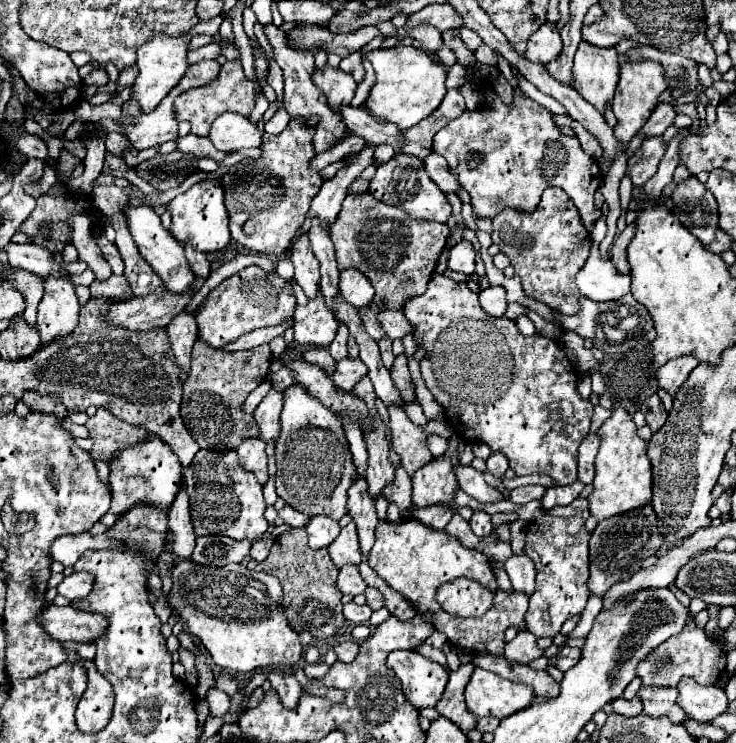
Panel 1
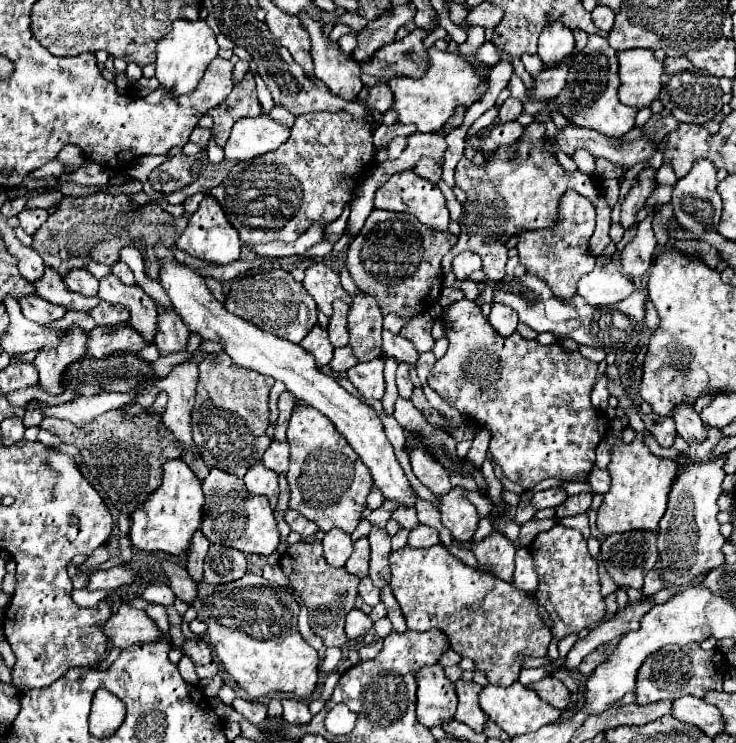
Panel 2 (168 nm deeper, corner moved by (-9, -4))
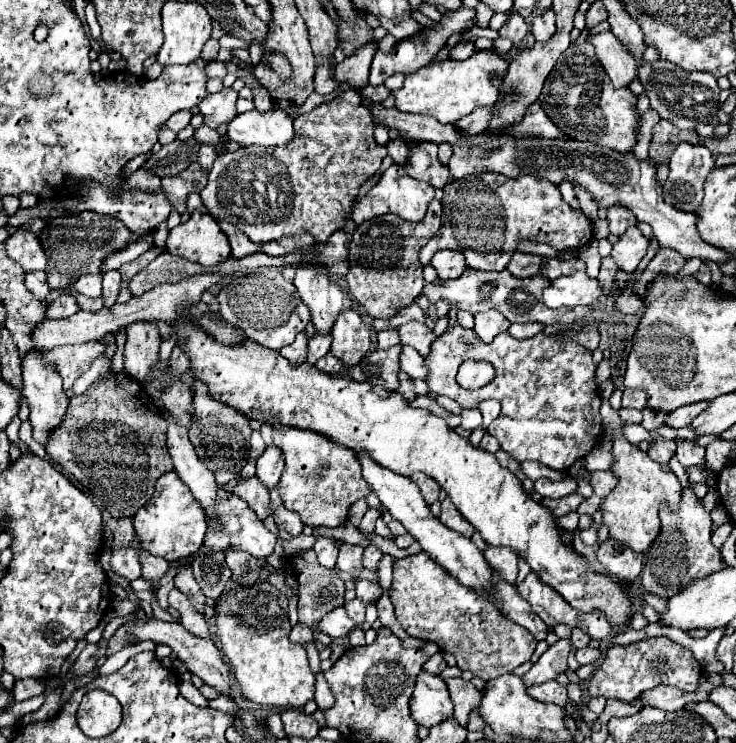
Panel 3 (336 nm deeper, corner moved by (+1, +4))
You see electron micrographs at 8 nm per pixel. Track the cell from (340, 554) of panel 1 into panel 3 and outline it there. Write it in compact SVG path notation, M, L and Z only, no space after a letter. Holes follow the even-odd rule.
M341 543L341 547L339 547L339 559L337 559L337 569L339 571L347 571L351 575L359 575L359 571L363 569L361 555L363 555L363 547L361 545Z

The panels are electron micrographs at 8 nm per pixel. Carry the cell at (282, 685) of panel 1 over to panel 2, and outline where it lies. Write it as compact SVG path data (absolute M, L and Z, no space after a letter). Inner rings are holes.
M285 699L283 703L283 719L291 725L307 725L311 721L311 713L307 703L295 701L295 699Z

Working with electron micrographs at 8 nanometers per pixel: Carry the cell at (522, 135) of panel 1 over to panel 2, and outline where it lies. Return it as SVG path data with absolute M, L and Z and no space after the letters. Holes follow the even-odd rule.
M535 121L529 127L525 127L523 137L507 147L500 147L495 157L487 159L483 167L473 165L471 159L461 159L455 169L455 181L457 187L461 187L467 193L467 203L463 203L463 215L459 219L461 233L457 243L451 247L451 251L443 257L441 269L443 273L451 273L451 261L461 251L473 251L483 261L483 273L491 281L499 281L505 277L505 263L507 263L507 247L505 243L521 233L521 231L535 231L535 229L551 229L555 227L559 219L559 201L567 189L577 191L579 195L587 197L595 211L597 211L597 225L595 233L589 241L589 253L597 257L609 243L609 225L611 225L611 209L601 195L601 189L597 189L595 179L575 171L565 173L555 155L543 151L545 143L545 125Z

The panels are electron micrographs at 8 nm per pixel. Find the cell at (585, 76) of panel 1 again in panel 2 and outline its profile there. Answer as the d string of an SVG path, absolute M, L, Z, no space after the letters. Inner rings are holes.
M589 35L589 43L579 51L571 61L571 73L567 75L567 87L557 95L559 113L573 125L583 129L593 129L603 135L623 137L627 131L635 127L637 109L623 105L617 99L619 89L619 73L617 73L617 55L611 45L599 37Z

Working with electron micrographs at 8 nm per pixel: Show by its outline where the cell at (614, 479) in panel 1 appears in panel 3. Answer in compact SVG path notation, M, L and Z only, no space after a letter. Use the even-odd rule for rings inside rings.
M619 433L613 439L613 459L615 463L611 467L611 473L617 477L619 483L601 503L603 523L609 527L609 535L613 539L623 541L633 551L647 551L661 527L659 503L669 501L669 507L677 505L677 501L681 499L681 483L669 465L659 465L645 451L629 443Z

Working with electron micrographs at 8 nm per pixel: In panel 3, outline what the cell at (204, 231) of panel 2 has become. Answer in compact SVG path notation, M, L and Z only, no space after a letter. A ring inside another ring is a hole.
M193 211L189 221L169 231L167 251L201 265L217 265L229 257L231 247L213 215Z

